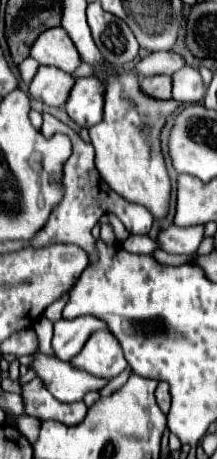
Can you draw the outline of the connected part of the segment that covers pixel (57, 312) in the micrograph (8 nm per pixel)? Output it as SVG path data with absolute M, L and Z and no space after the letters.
M65 292L55 304L51 304L51 306L45 310L45 316L47 316L49 320L55 322L55 316L57 316L57 318L61 316L61 310L63 310L63 306L65 306L65 302L67 302L67 296L69 296L69 292Z

